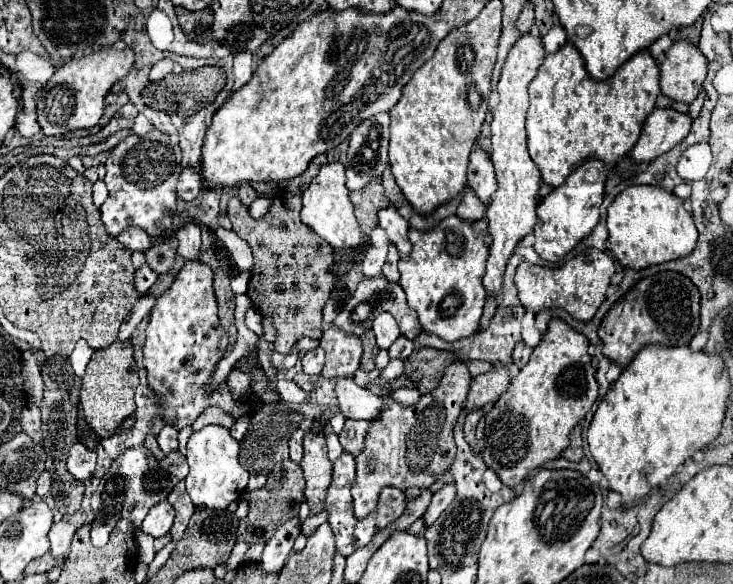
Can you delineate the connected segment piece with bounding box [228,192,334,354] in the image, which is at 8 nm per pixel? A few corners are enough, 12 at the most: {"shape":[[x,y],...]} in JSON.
{"shape":[[300,192],[232,232],[254,252],[246,294],[276,352],[320,338],[332,246],[300,220]]}

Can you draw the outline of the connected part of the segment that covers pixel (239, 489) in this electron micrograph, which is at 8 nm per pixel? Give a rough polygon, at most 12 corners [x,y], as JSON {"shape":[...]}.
{"shape":[[222,426],[194,432],[186,490],[198,508],[240,500],[248,472]]}

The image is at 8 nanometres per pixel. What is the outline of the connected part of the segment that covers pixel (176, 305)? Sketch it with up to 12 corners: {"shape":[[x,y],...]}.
{"shape":[[186,262],[146,328],[148,388],[176,430],[208,406],[252,410],[226,382],[210,266]]}

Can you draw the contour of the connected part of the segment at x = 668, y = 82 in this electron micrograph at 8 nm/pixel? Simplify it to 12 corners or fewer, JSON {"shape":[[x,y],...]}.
{"shape":[[676,40],[660,64],[662,94],[694,102],[708,60]]}

